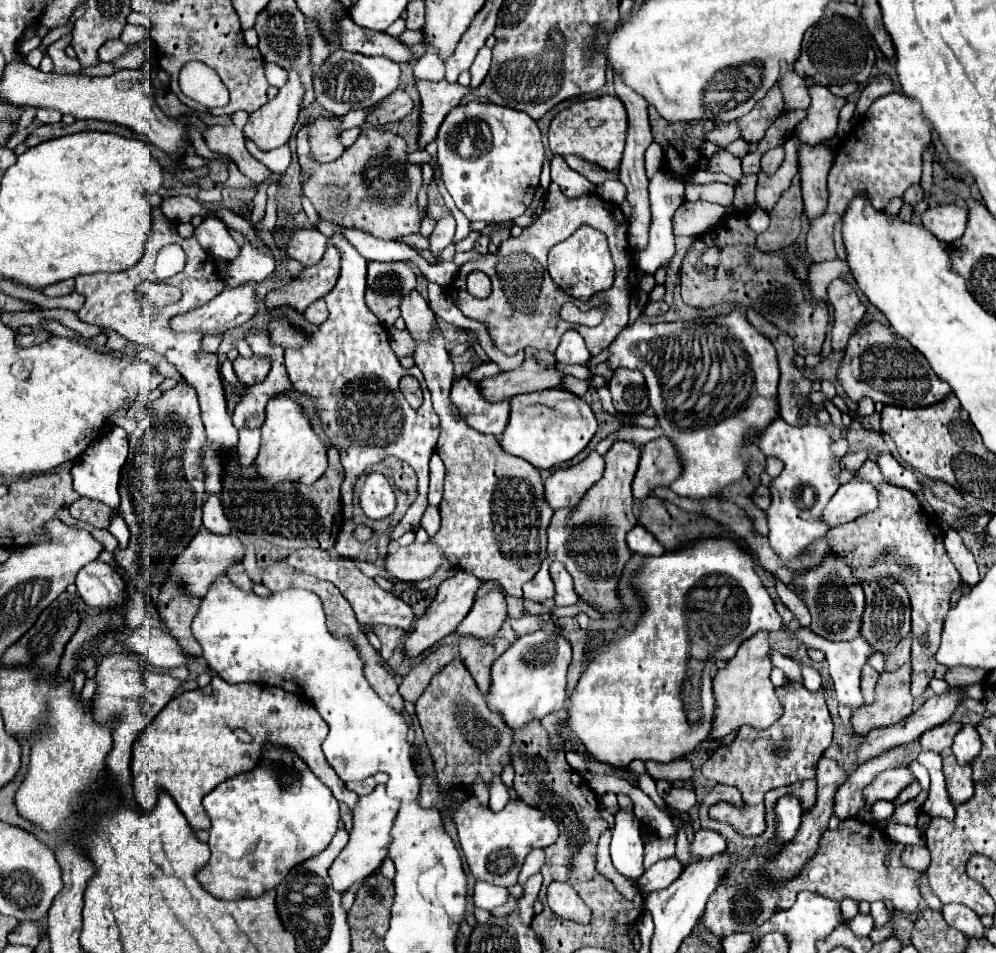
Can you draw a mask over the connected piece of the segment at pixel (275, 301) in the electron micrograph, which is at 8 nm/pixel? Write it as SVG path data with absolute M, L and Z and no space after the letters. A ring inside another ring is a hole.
M327 245L327 251L317 265L305 267L297 277L293 277L283 287L271 289L265 295L265 307L293 307L295 311L303 313L313 301L321 299L335 287L341 267L339 261L339 249L335 245Z

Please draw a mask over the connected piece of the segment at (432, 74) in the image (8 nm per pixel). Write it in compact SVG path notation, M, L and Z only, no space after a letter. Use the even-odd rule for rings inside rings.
M433 49L433 53L427 53L419 61L415 61L415 65L413 65L413 81L415 83L421 79L427 79L427 81L443 81L445 79L443 63L435 53L437 51Z

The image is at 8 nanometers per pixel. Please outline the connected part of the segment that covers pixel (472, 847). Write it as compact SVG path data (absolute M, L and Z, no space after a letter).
M473 795L453 805L453 821L471 875L477 881L489 881L503 887L517 883L523 861L533 849L549 847L559 835L555 821L547 813L521 803L521 799L511 799L501 811L491 811L489 805L481 805Z

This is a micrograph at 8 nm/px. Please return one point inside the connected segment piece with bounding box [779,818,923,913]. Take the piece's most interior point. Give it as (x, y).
(850, 862)

